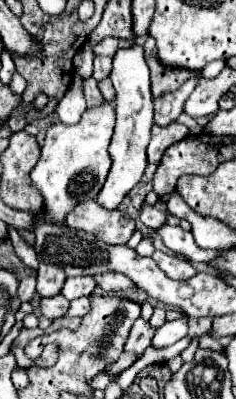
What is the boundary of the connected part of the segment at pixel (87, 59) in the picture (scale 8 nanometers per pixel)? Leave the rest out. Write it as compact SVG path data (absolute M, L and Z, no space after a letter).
M85 43L80 51L73 57L73 69L83 78L87 79L93 74L94 52L89 43Z

